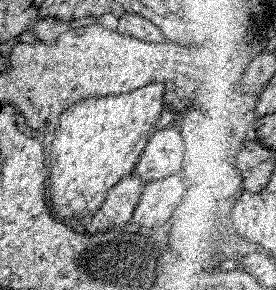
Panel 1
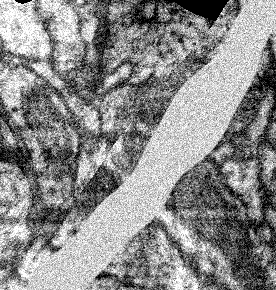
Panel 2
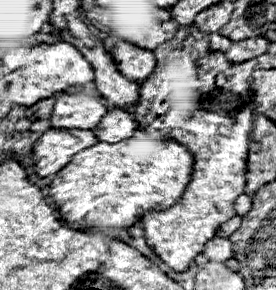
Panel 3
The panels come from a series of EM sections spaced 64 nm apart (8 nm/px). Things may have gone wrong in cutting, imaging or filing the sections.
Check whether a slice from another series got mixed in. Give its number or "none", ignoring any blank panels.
2

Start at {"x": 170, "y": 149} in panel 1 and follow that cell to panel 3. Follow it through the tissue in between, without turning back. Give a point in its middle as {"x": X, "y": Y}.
{"x": 116, "y": 125}

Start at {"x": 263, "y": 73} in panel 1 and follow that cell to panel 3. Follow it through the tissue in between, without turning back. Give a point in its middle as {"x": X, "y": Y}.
{"x": 250, "y": 48}

